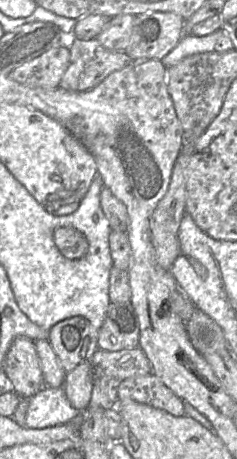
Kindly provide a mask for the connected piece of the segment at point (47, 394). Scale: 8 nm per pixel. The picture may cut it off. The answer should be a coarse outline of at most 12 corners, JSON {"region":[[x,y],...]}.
{"region":[[44,386],[29,399],[25,424],[43,429],[81,415],[64,387]]}

